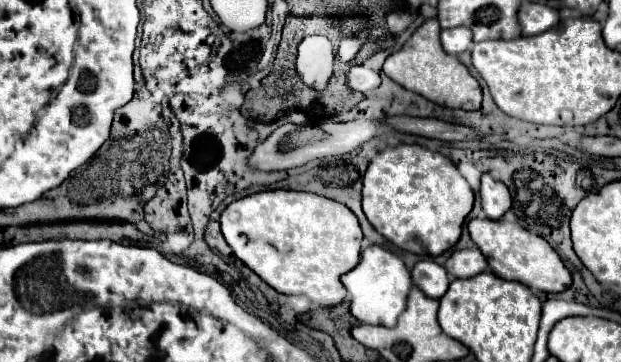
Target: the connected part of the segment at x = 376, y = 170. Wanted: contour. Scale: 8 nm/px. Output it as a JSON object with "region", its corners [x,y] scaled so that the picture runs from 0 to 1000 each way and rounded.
{"region":[[[654,395],[622,406],[596,445],[583,500],[586,588],[599,627],[634,677],[702,710],[738,671],[744,616],[760,583],[763,533],[715,428]]]}

